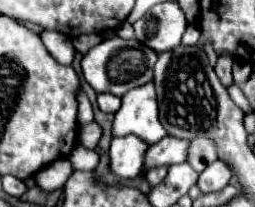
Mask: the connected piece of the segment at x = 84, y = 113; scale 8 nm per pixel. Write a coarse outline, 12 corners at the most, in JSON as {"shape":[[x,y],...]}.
{"shape":[[78,91],[78,125],[94,121],[86,93]]}

